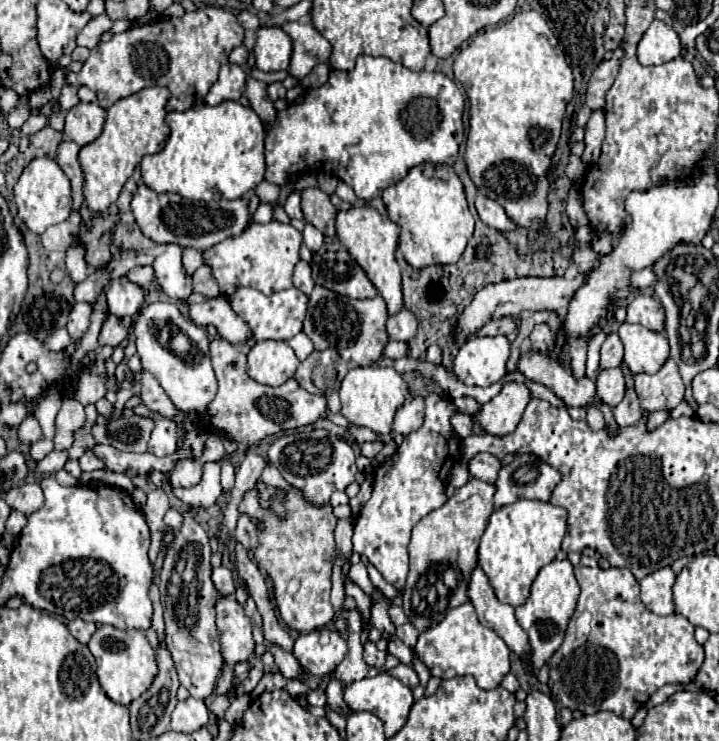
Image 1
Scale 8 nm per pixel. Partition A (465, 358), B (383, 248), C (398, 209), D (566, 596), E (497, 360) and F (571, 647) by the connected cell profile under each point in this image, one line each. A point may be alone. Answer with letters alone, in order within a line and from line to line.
A E
B
C
D
F

